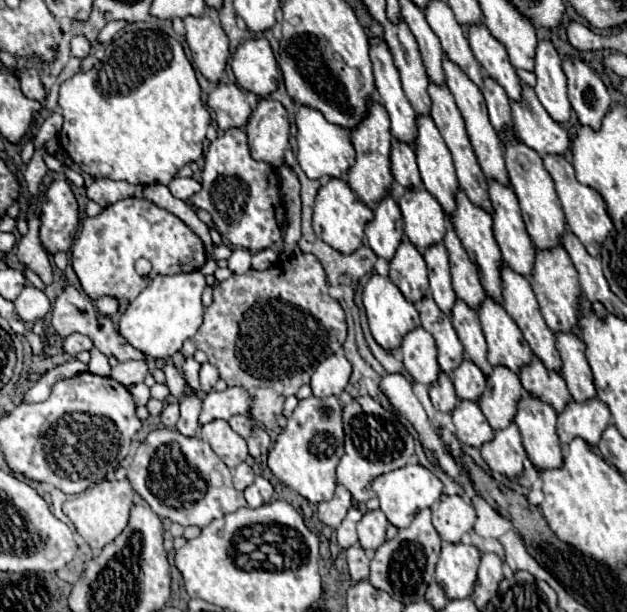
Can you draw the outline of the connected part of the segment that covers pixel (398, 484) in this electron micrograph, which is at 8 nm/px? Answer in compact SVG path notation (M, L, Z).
M406 465L406 467L400 467L396 471L384 473L382 477L378 477L372 483L372 489L376 491L376 495L380 499L380 509L384 511L384 515L388 517L388 521L394 527L398 527L398 529L408 527L412 523L414 515L420 509L430 507L442 495L442 483L440 483L440 479L434 473L430 473L428 469L424 469L422 465Z

